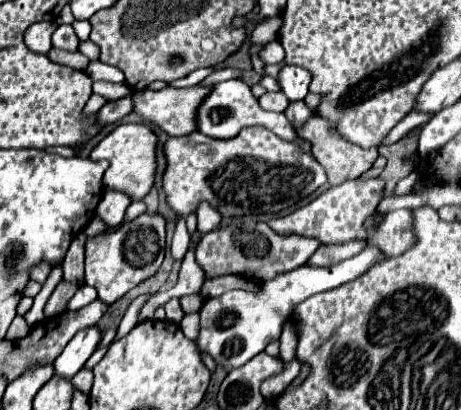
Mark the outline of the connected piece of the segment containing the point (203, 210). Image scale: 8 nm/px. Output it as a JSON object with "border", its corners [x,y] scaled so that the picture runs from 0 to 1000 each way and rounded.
{"border":[[[443,495],[438,505],[430,505],[425,529],[430,529],[430,568],[434,568],[434,573],[447,573],[447,568],[464,563],[464,559],[477,549],[477,524],[473,524],[473,515],[460,510],[460,505],[447,500],[447,495]]]}

